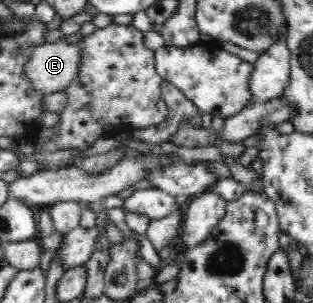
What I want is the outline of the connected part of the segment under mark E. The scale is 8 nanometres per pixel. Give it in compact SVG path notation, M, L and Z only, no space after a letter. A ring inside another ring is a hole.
M62 40L37 46L26 63L25 74L30 86L45 94L64 90L81 67L82 48Z

